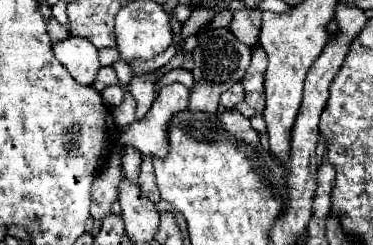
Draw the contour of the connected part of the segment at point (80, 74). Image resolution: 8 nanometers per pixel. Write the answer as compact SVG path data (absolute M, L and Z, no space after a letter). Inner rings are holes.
M67 37L63 41L57 41L53 45L53 55L81 85L91 85L97 71L101 69L97 47L89 43L89 39Z

